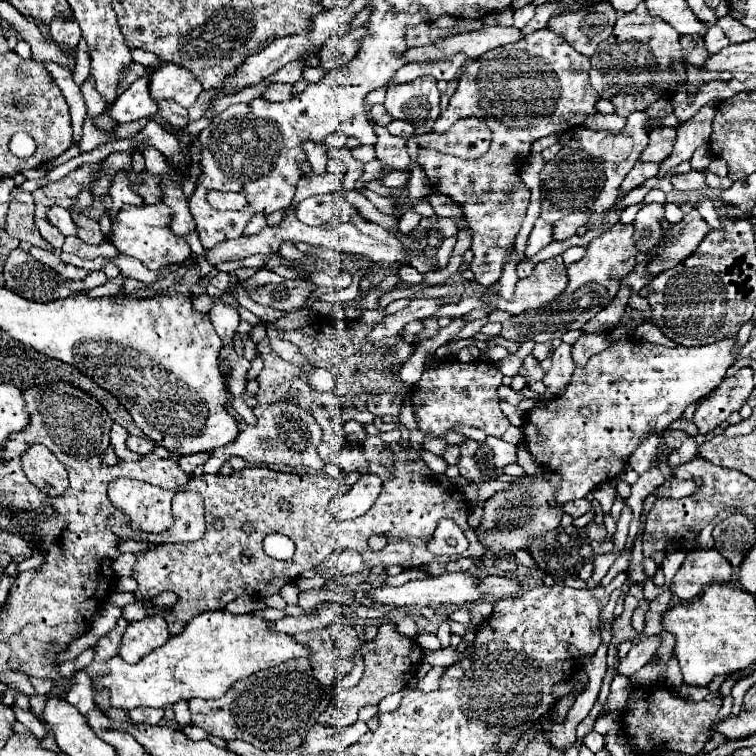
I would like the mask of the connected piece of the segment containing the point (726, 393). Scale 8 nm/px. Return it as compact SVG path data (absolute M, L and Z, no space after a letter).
M741 367L733 373L733 377L725 379L709 399L705 399L695 411L695 425L699 433L713 431L719 423L723 423L729 413L739 411L741 405L747 401L749 393L753 391L753 369Z

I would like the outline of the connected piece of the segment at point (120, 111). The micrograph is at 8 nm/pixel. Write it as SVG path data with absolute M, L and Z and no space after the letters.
M145 67L145 75L137 77L121 97L113 103L113 119L117 123L129 123L143 117L153 117L157 113L157 105L149 95L149 79L153 75L153 67Z

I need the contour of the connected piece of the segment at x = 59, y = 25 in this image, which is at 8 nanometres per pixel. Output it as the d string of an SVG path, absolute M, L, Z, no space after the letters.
M73 15L63 19L63 17L55 17L51 23L49 23L49 29L51 29L51 39L55 43L59 43L61 47L75 47L81 39L81 29L79 25L75 23Z

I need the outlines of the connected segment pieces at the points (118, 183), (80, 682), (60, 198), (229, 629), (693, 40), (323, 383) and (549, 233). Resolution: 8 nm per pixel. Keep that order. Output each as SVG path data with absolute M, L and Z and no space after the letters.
M117 171L113 181L111 181L111 187L109 187L109 193L113 197L113 209L111 209L111 215L109 219L115 217L117 209L121 205L143 205L141 197L133 191L131 187L131 181L129 181L129 175L125 171Z
M83 669L75 671L71 689L65 693L65 701L67 701L69 705L77 707L83 717L85 717L89 711L93 711L93 709L99 709L97 703L95 703L95 697L93 697L91 681L89 681L85 675L87 675L87 673L85 673Z
M83 163L77 169L73 169L67 177L63 177L61 181L33 191L36 206L35 224L41 236L47 239L53 247L61 247L65 237L50 235L50 223L46 218L47 209L49 205L59 205L59 207L69 209L73 205L73 197L77 195L77 189L81 189L81 185L89 181L89 169L93 169L93 165Z
M205 611L193 617L179 635L145 655L139 663L131 665L119 655L107 661L109 675L93 679L93 689L109 691L111 707L167 707L179 699L217 699L239 679L249 677L261 669L275 667L283 661L305 657L309 651L291 635L273 629L271 621L247 615L233 615L229 611Z
M681 35L681 47L683 47L683 59L689 65L701 67L705 63L705 57L709 57L701 35Z
M311 367L309 371L305 371L305 379L309 381L309 385L311 385L315 391L321 391L321 393L325 393L325 391L331 393L331 389L335 387L331 373L325 371L325 369Z
M537 219L529 241L527 241L527 249L525 249L525 257L531 259L535 257L543 247L547 247L549 243L553 243L553 225L543 223L543 219Z

